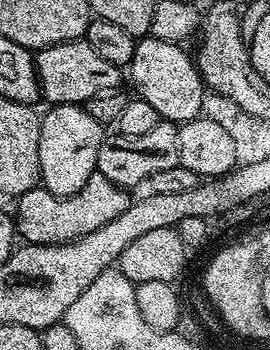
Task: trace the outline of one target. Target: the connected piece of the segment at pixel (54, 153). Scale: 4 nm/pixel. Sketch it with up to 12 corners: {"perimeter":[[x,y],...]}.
{"perimeter":[[80,108],[40,123],[43,189],[76,198],[101,173],[105,131]]}

